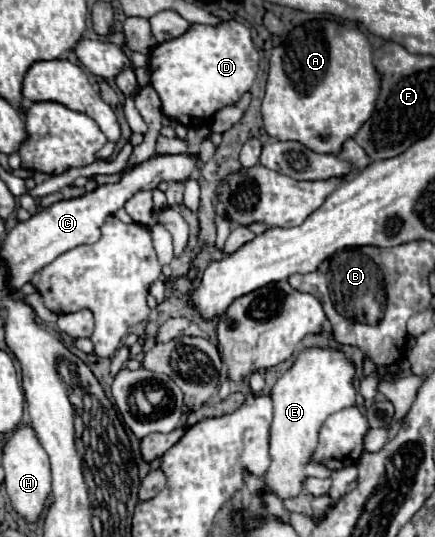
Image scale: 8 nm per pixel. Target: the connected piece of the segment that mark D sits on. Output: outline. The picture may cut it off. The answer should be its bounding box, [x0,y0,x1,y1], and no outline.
[149,20,259,128]

